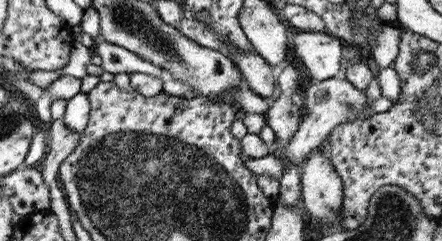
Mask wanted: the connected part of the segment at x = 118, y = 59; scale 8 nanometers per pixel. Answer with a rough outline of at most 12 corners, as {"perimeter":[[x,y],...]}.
{"perimeter":[[94,39],[100,67],[110,74],[162,77],[162,68],[124,48]]}

